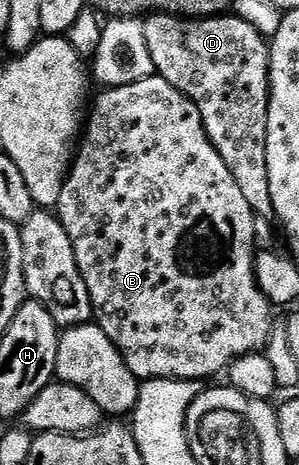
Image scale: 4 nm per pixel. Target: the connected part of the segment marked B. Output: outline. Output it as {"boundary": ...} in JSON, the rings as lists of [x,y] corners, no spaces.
{"boundary":[[[155,73],[149,79],[136,81],[132,85],[107,87],[102,93],[103,95],[95,103],[93,100],[92,106],[89,108],[88,118],[85,120],[84,130],[81,132],[80,142],[76,147],[76,154],[70,164],[70,174],[66,176],[64,185],[60,189],[60,201],[56,208],[58,219],[64,225],[64,233],[68,233],[68,241],[72,241],[74,260],[80,269],[80,277],[84,277],[84,285],[88,285],[88,295],[92,297],[92,309],[94,310],[93,322],[106,334],[108,341],[112,341],[112,345],[116,345],[116,349],[124,357],[124,365],[128,365],[128,369],[132,369],[132,373],[139,381],[147,379],[196,379],[199,381],[210,381],[206,379],[220,374],[221,371],[223,374],[229,368],[230,364],[235,363],[240,357],[261,352],[272,334],[272,326],[270,327],[272,304],[266,300],[264,293],[258,288],[256,273],[254,272],[254,261],[256,258],[254,219],[256,220],[256,212],[248,205],[244,193],[240,193],[240,185],[236,185],[236,180],[232,178],[232,173],[228,173],[228,165],[224,165],[224,157],[220,157],[220,153],[216,153],[216,149],[204,129],[204,121],[200,117],[200,109],[196,109],[196,105],[183,91],[178,91],[172,85],[168,85],[168,81],[164,81],[161,75]]]}

